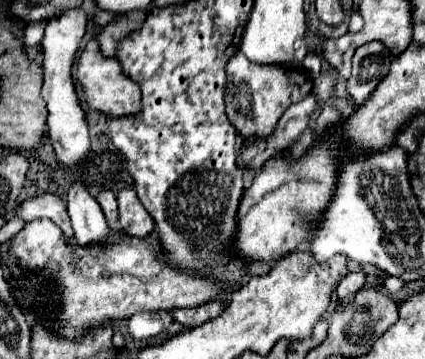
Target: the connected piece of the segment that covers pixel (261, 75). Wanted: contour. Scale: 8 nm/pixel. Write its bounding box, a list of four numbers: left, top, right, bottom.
[226,51,312,137]

